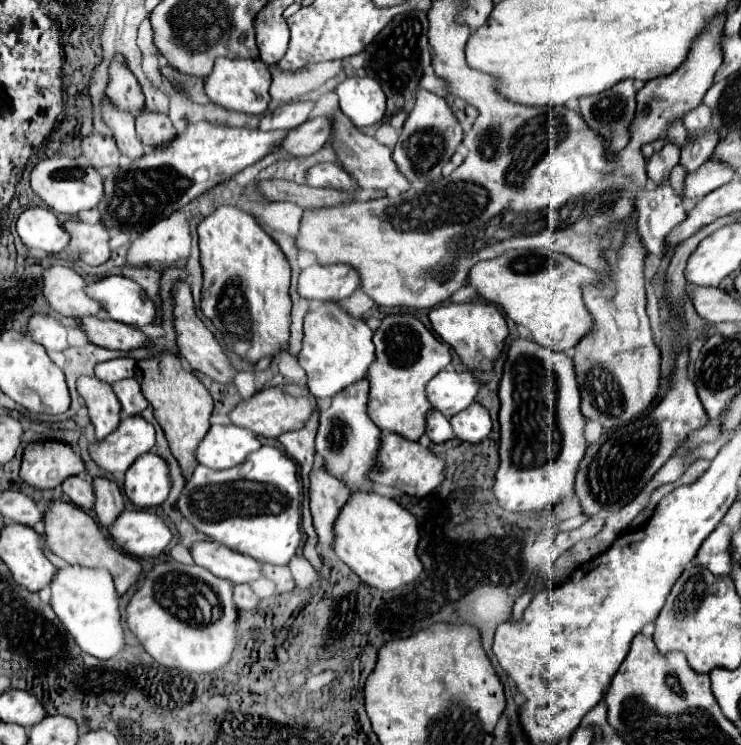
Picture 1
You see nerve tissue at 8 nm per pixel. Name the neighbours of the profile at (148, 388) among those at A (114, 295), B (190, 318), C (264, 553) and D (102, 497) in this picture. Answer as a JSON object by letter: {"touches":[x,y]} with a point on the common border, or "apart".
{"A":"apart","B":{"touches":[185,362]},"C":{"touches":[191,471]},"D":"apart"}

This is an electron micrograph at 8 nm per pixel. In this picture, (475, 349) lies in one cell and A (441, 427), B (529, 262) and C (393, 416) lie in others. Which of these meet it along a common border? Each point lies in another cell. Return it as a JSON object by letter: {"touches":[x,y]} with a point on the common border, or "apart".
{"A":"apart","B":{"touches":[492,303]},"C":{"touches":[441,339]}}

